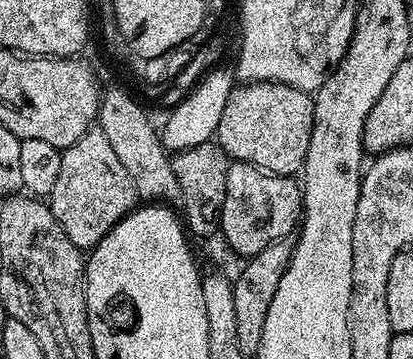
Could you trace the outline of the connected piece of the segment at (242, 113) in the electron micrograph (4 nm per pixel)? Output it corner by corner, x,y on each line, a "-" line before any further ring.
251,82
228,96
216,141
235,162
259,166
268,174
294,176
303,169
313,131
314,100
309,93
278,82

